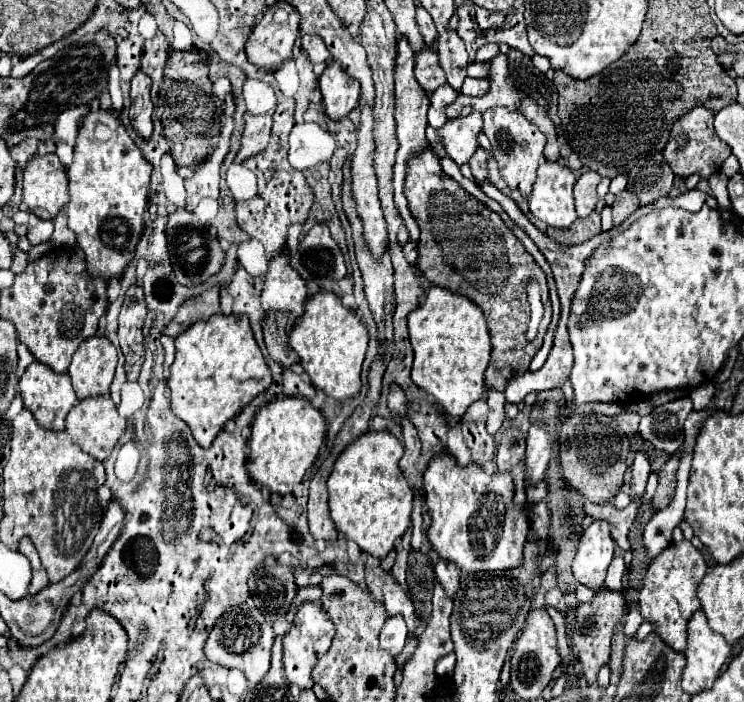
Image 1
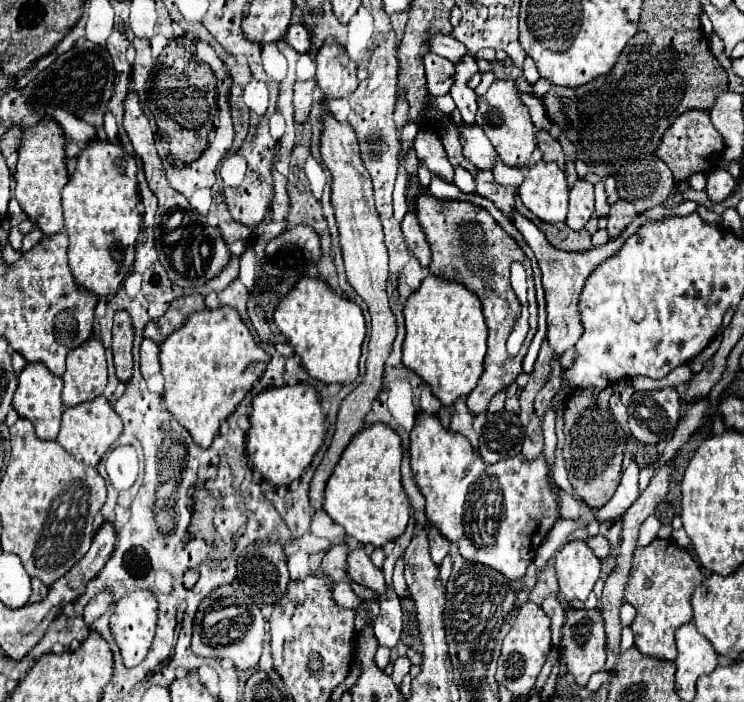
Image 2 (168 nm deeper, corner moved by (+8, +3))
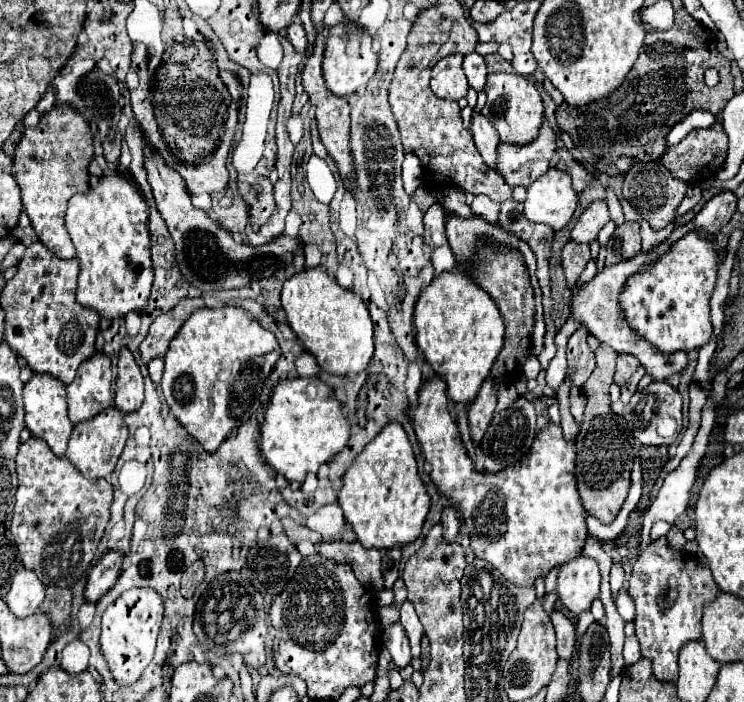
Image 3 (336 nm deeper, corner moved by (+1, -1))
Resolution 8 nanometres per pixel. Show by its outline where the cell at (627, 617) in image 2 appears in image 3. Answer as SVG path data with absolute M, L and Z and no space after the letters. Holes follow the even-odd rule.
M619 593L617 599L615 599L615 605L617 605L617 611L619 611L623 621L633 621L633 617L635 617L635 603L633 603L633 599L627 593Z

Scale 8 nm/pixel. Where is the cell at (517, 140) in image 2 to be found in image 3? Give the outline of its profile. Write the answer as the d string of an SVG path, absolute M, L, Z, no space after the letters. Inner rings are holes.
M511 71L511 73L489 73L485 91L487 91L487 103L481 109L481 113L497 129L501 143L529 145L539 137L539 127L545 121L543 101L541 101L539 89L535 87L535 83L529 77L519 75L515 71Z

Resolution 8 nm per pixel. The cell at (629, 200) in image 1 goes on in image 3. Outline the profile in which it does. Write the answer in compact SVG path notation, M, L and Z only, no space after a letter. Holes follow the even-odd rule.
M625 221L619 225L613 233L611 243L607 243L607 259L605 263L617 263L619 259L633 257L641 249L641 235L639 235L639 223Z

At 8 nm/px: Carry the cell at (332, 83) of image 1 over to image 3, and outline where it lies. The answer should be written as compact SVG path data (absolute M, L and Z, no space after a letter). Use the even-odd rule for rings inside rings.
M339 23L337 27L329 29L327 45L325 45L325 59L323 59L323 75L329 91L339 97L349 97L357 89L365 87L367 81L373 77L377 69L377 53L373 49L373 41L367 33L363 33L355 23Z

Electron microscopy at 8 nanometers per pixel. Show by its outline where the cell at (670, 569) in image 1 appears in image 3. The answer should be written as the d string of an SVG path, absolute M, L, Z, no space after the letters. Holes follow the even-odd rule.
M659 537L651 541L651 545L635 559L631 577L629 577L629 595L635 601L637 613L635 613L635 635L641 643L641 655L653 661L653 675L659 681L671 681L677 679L677 655L679 649L691 641L701 639L701 615L703 605L719 593L719 587L713 581L713 575L707 567L701 567L689 553L685 551L673 551L667 547L665 537Z

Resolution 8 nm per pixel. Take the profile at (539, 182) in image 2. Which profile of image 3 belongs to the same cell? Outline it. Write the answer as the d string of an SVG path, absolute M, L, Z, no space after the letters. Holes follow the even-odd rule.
M551 167L527 187L525 217L531 223L543 223L559 231L573 217L575 207L577 193L571 187L571 175L567 171Z

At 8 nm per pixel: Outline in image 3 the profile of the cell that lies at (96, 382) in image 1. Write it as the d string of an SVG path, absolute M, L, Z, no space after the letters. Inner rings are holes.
M95 353L79 365L77 377L67 385L69 419L73 423L95 417L105 407L111 407L111 359L105 353Z

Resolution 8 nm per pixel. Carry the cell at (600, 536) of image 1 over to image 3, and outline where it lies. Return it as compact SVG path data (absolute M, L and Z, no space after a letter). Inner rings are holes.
M579 555L565 563L557 579L559 601L575 615L589 611L593 599L599 597L599 567L591 557Z

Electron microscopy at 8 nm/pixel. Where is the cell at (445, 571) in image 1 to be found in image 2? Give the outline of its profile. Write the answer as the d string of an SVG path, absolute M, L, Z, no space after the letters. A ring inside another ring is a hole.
M436 527L430 529L430 555L432 561L436 565L442 563L442 559L450 553L450 543L444 539L444 535L440 535L440 531L436 531Z

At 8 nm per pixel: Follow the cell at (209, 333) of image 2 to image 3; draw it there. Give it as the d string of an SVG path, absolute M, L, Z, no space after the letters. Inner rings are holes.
M239 307L199 309L195 311L171 339L169 351L163 357L165 371L161 379L163 397L169 403L177 421L203 445L205 451L215 453L217 447L229 437L231 429L239 427L259 409L259 395L263 381L271 375L279 359L279 343L273 333L265 331L247 311Z

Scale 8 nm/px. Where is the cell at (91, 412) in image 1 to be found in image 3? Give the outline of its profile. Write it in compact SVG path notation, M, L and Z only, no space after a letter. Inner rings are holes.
M107 407L103 409L99 415L81 421L73 427L71 439L69 439L69 447L65 457L75 463L75 467L87 477L87 479L99 479L99 477L107 477L111 475L111 471L115 469L115 463L125 447L125 441L129 437L129 429L123 421L123 413L117 407Z

